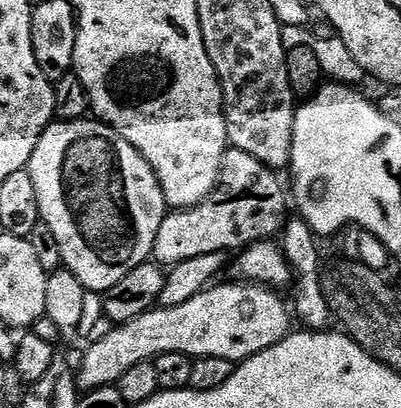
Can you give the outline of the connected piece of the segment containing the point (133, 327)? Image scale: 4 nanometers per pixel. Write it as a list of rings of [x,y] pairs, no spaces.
[[[247,280],[235,281],[225,286],[209,285],[184,304],[153,308],[128,323],[113,325],[105,338],[98,339],[85,352],[75,375],[76,385],[84,392],[115,386],[134,364],[170,352],[186,354],[193,360],[225,358],[239,364],[287,338],[294,326],[289,303],[287,306],[275,289]]]

